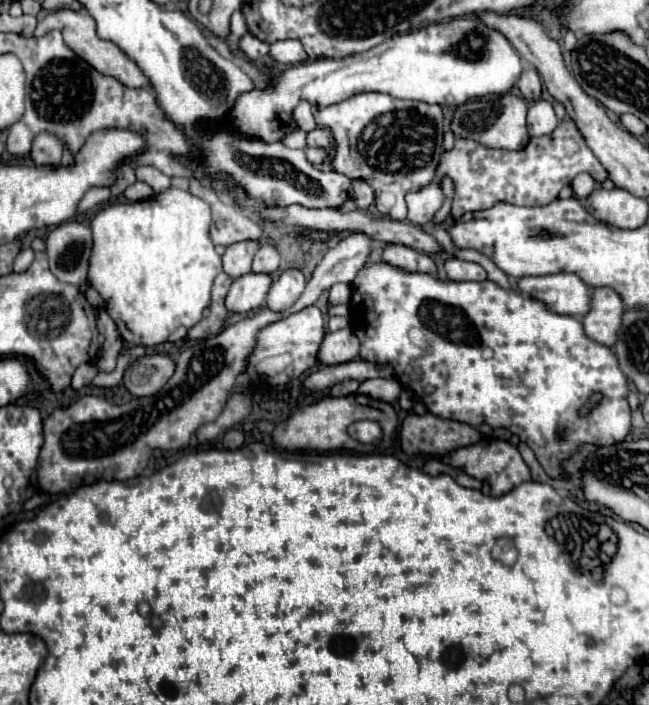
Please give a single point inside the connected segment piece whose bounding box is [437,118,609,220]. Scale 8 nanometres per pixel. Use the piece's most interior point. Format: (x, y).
(482, 176)

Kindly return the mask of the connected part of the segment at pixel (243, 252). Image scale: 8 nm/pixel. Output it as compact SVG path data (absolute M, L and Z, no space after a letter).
M243 240L243 242L235 242L231 246L227 246L225 254L223 254L223 270L233 276L239 278L247 272L251 272L251 262L253 256L259 250L259 242L257 240Z

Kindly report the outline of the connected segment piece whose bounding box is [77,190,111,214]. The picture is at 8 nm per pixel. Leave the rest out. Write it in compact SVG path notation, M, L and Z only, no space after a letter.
M89 190L89 192L85 194L85 198L79 202L77 212L79 212L79 214L83 214L83 212L87 212L87 210L95 208L97 204L107 202L109 198L111 198L111 192L109 192L109 190Z

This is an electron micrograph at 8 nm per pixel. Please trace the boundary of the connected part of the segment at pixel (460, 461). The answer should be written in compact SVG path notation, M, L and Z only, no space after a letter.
M481 440L481 442L473 444L473 446L453 450L449 454L445 454L441 460L445 464L453 466L453 468L459 468L459 470L467 472L469 476L473 476L473 478L477 478L481 482L487 482L491 486L491 496L507 494L509 490L517 488L519 484L531 480L529 468L523 462L519 450L515 446L511 446L509 442L505 442L505 440Z

